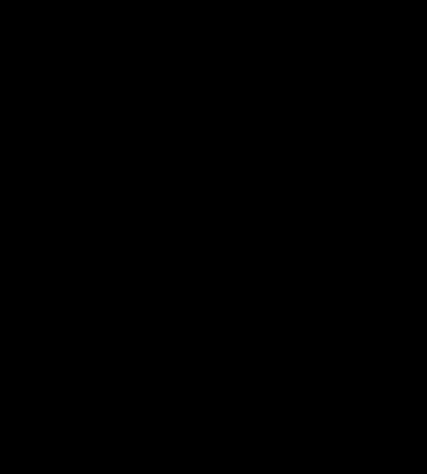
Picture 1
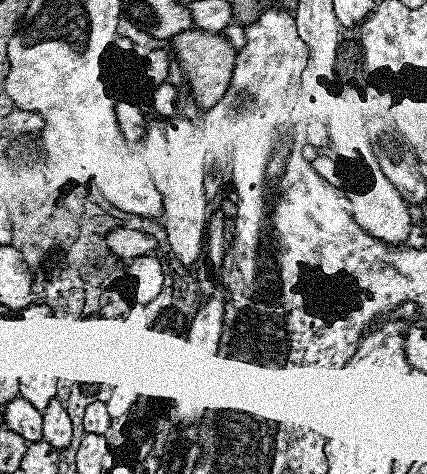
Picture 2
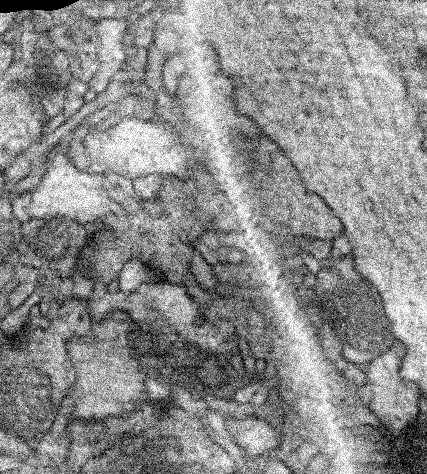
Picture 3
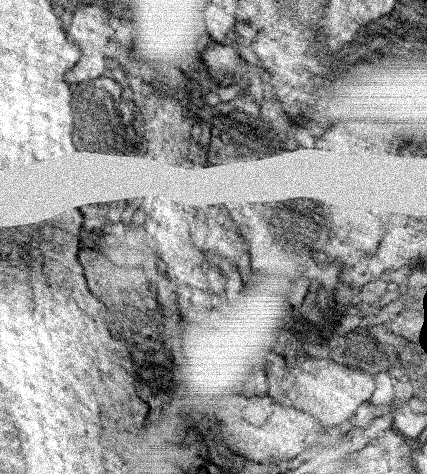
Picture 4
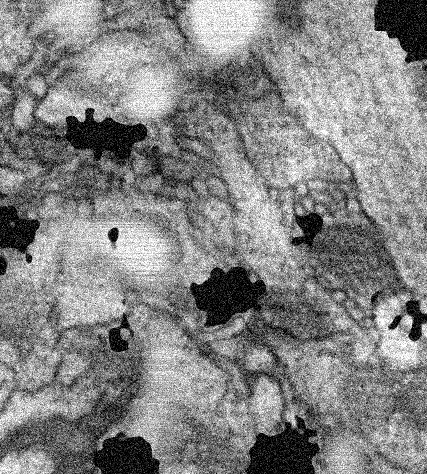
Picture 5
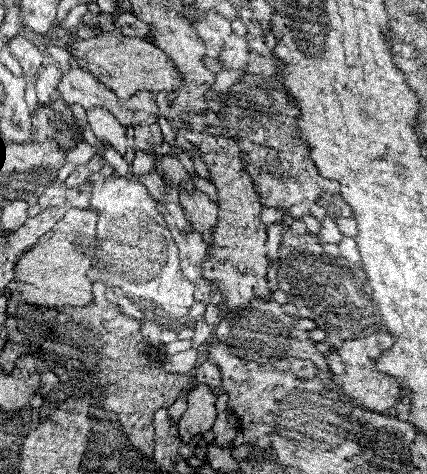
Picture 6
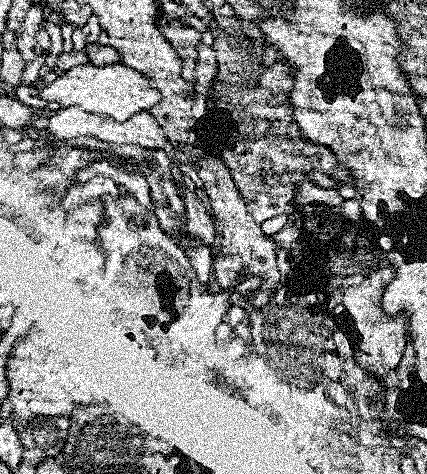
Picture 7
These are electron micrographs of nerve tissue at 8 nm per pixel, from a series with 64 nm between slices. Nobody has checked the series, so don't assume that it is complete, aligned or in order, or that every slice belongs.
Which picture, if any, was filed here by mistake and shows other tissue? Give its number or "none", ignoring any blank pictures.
2

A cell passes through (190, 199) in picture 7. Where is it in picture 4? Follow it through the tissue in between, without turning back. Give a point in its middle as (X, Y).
(216, 231)

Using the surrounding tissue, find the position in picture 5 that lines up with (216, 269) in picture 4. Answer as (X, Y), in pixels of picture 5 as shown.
(220, 197)

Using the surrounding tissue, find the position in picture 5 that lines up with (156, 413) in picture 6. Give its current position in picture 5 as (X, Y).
(221, 404)

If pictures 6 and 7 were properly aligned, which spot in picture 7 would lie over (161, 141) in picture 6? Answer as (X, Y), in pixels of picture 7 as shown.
(167, 160)

